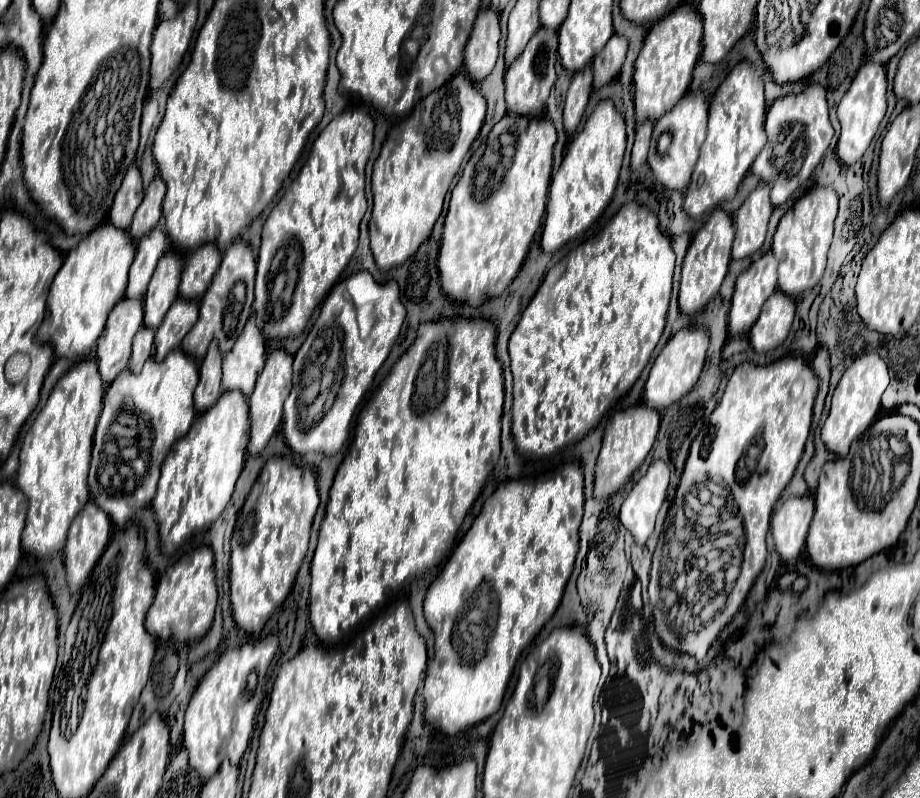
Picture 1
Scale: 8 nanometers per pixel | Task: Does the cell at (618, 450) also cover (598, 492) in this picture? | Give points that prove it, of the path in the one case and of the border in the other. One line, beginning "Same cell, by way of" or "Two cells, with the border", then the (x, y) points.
Same cell, by way of (606, 471)

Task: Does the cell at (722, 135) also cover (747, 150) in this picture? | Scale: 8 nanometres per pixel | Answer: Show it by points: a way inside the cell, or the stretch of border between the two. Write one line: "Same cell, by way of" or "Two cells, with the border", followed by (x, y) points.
Same cell, by way of (732, 174), (739, 169)

